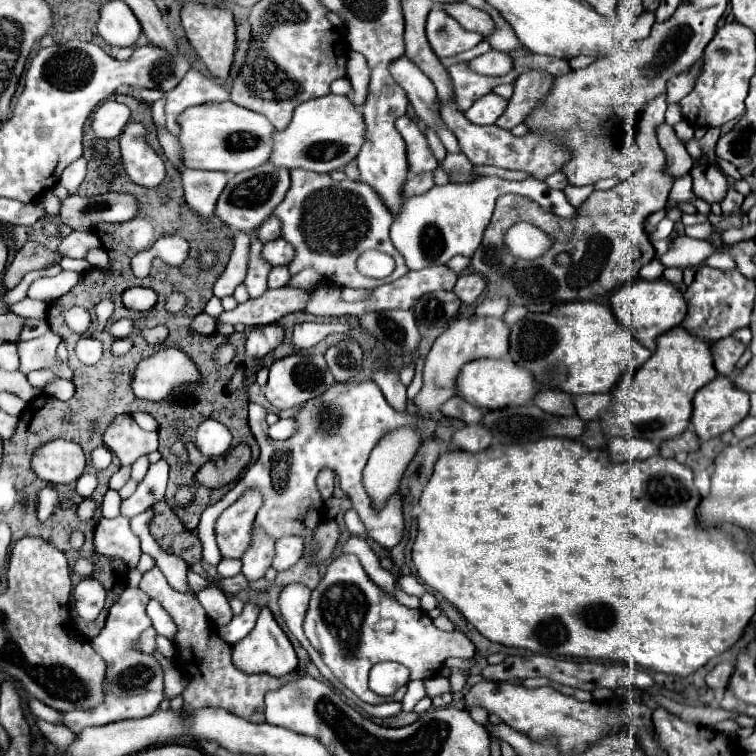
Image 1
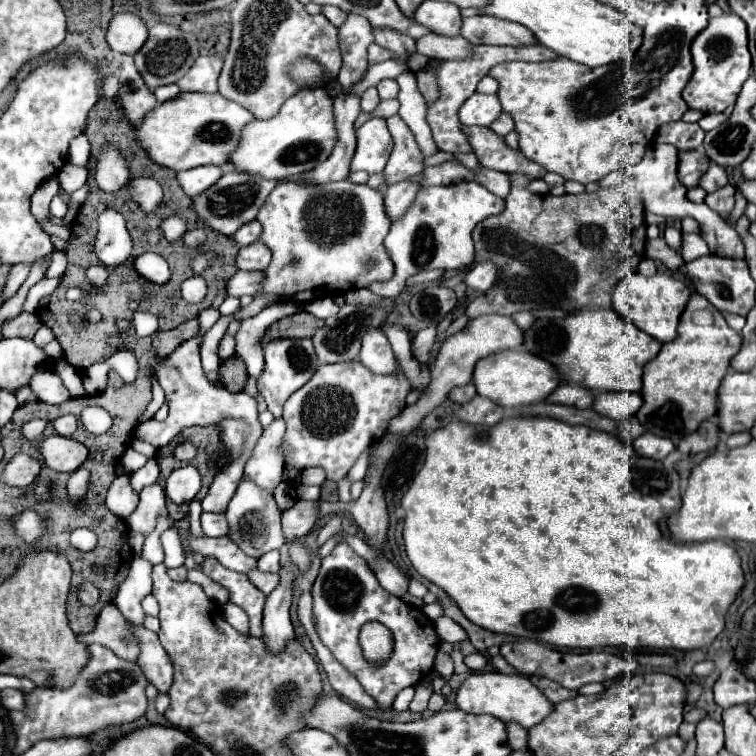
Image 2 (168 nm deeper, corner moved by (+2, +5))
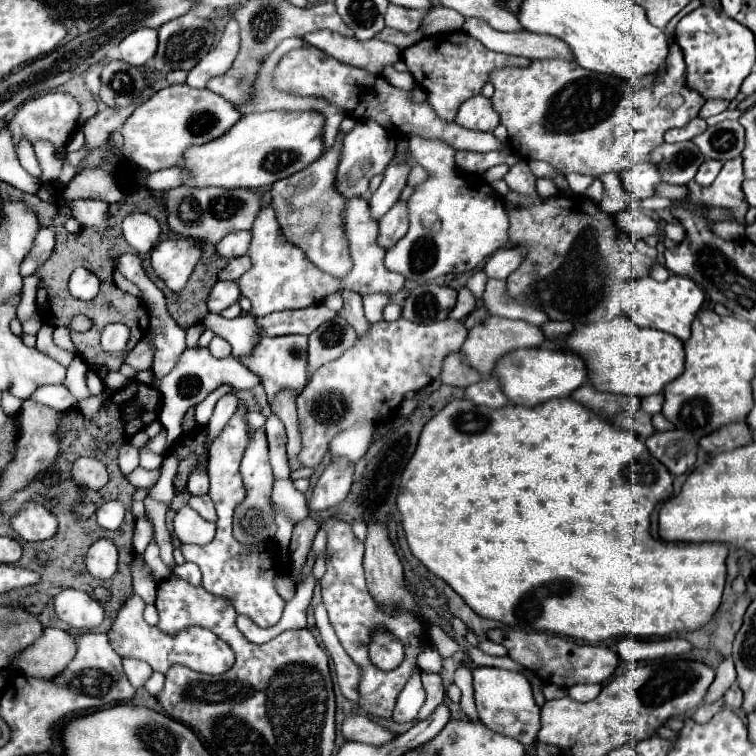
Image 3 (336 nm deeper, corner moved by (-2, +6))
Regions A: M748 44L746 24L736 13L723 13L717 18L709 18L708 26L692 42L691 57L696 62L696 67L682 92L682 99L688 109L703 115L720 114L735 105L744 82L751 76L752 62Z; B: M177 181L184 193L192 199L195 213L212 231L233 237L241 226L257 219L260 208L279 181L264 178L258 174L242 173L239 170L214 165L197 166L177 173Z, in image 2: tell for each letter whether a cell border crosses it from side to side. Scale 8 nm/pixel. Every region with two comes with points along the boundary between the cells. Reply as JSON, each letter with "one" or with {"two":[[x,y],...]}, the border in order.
{"A":"one","B":{"two":[[226,170],[205,190],[191,198]]}}

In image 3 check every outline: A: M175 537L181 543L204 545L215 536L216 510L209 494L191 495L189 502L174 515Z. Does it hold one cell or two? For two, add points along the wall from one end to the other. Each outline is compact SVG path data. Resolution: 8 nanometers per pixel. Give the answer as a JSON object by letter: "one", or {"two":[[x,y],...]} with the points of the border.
{"A":{"two":[[186,504],[189,504],[204,518],[214,522]]}}

